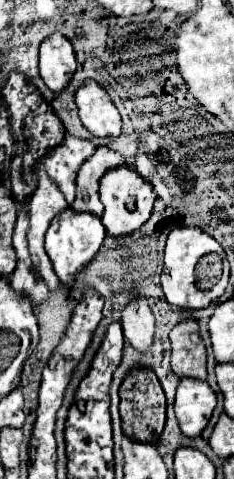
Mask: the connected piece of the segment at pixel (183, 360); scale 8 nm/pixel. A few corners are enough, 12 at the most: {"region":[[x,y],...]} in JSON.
{"region":[[195,319],[171,331],[171,367],[205,381],[205,345]]}

